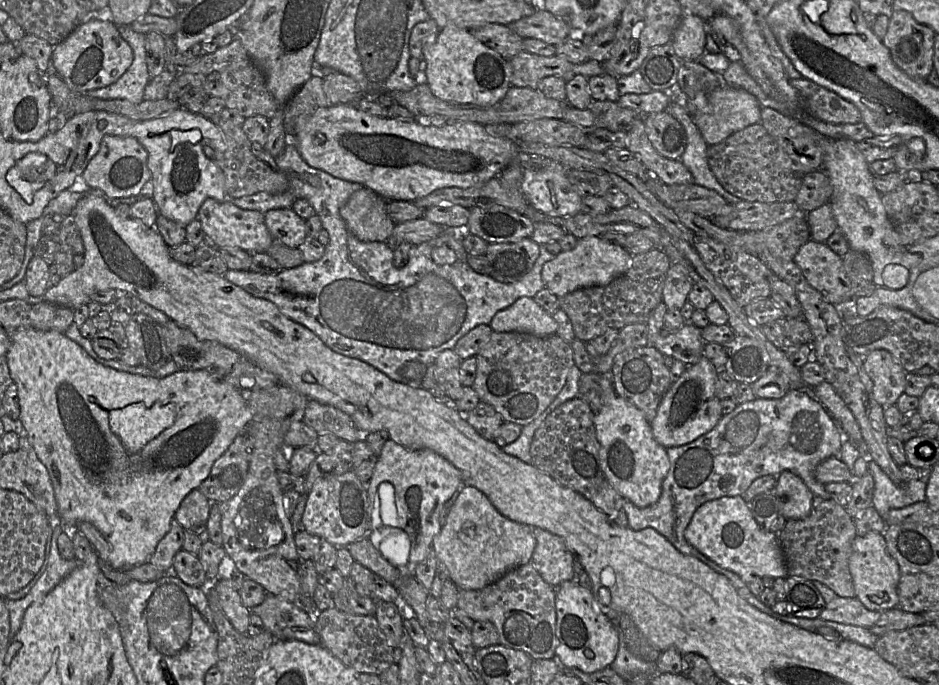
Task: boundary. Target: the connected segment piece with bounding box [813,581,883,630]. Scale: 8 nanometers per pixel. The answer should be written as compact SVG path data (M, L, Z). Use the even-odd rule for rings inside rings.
M813 581L825 601L825 607L819 618L870 629L881 619L883 612L872 611L855 598L842 597L819 581Z

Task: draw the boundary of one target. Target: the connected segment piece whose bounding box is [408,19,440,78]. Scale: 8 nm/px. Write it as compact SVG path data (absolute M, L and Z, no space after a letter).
M428 19L417 23L409 38L409 71L415 78L419 68L424 71L424 52L427 46L430 46L437 38L440 28L437 23Z

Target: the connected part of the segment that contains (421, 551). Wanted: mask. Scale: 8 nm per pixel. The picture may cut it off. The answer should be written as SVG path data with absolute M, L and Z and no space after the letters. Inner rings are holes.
M390 439L384 443L373 475L366 485L371 505L371 529L379 527L400 529L402 534L389 540L395 540L398 546L402 545L402 542L410 542L408 563L404 567L397 566L402 576L415 577L417 564L431 555L433 538L440 532L447 511L455 502L463 486L459 470L438 453L429 449L408 449Z

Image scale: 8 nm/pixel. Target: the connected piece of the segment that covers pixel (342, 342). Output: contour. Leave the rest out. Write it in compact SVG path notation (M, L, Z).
M289 143L284 150L274 158L277 166L282 172L284 172L288 178L289 186L286 192L290 192L294 195L296 199L305 199L314 208L315 214L319 217L322 227L327 231L329 235L329 243L325 248L323 256L316 262L304 262L298 267L283 269L278 274L264 274L256 273L250 271L242 270L231 270L229 269L223 277L231 282L232 284L239 286L244 289L250 295L268 300L275 304L279 311L293 320L294 322L306 327L317 335L323 343L328 346L331 350L338 354L342 354L347 357L356 358L367 364L378 369L390 379L403 383L403 377L401 375L402 368L409 362L420 362L426 365L434 364L437 357L441 352L445 350L453 350L458 340L467 334L470 330L475 328L480 324L489 325L494 315L509 306L511 306L517 299L521 297L533 298L537 292L545 288L544 282L542 280L541 271L543 265L552 260L555 255L549 253L544 245L540 245L540 254L536 260L533 268L524 275L520 280L512 283L502 283L494 280L491 277L479 274L475 272L468 264L467 257L468 253L463 246L463 233L460 230L446 229L435 239L428 242L424 242L417 246L413 246L409 253L409 259L404 267L398 268L394 265L394 251L393 247L388 242L362 242L355 235L353 235L347 228L344 220L340 216L340 208L345 205L351 194L355 191L363 188L360 184L352 183L346 180L342 180L332 175L321 171L319 169L313 168L307 164L307 162L301 156L299 150L293 143Z

